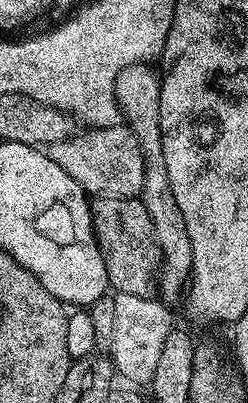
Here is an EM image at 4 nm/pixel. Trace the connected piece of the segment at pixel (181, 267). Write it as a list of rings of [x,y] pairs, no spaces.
[[[150,64],[131,66],[118,78],[118,107],[122,109],[125,125],[137,136],[139,144],[142,145],[142,155],[146,157],[146,179],[140,197],[146,205],[148,216],[152,216],[154,234],[158,237],[158,247],[162,250],[164,269],[160,274],[160,290],[170,299],[176,297],[181,290],[183,293],[184,287],[191,281],[193,254],[182,213],[172,196],[166,169],[162,163],[162,133],[158,115],[161,87],[159,71]]]

